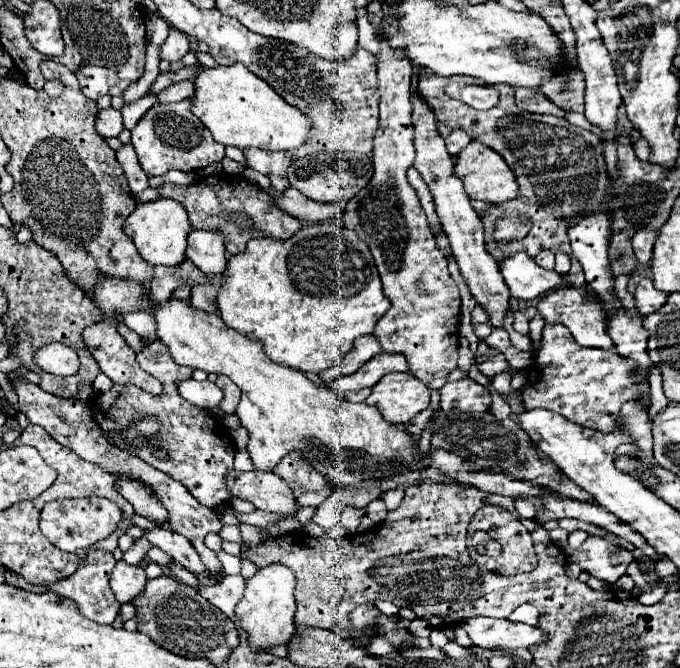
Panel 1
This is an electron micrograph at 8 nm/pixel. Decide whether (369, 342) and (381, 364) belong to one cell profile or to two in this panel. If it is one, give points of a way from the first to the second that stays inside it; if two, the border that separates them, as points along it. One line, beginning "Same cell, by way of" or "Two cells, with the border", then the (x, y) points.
Two cells, with the border (329, 386), (340, 375), (356, 373), (364, 363), (367, 363), (372, 357), (383, 353), (383, 351)

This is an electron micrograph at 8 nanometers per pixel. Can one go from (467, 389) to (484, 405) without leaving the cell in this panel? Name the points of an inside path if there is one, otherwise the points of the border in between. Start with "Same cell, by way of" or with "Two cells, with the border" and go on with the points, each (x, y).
Same cell, by way of (473, 400)

